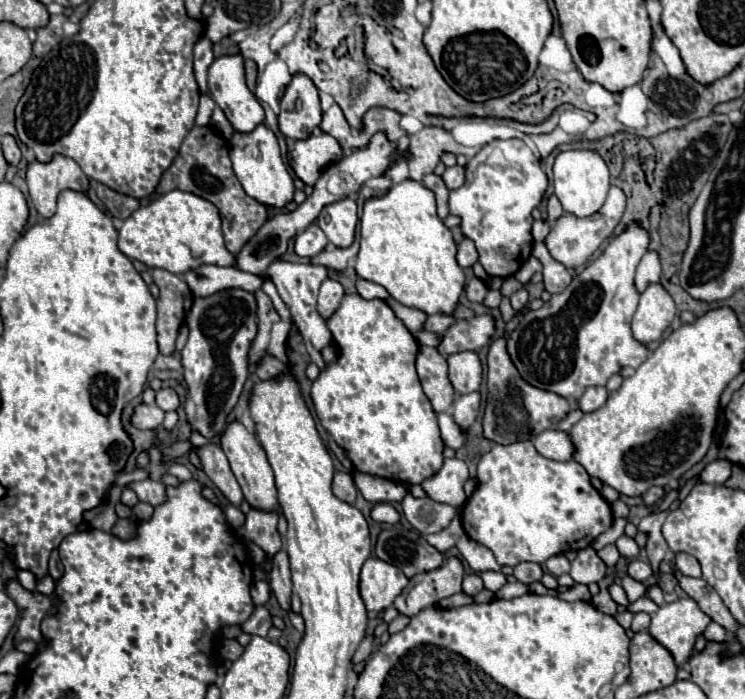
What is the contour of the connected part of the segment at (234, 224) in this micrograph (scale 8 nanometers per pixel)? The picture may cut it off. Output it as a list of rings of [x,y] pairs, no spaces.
[[[192,128],[188,136],[182,142],[182,148],[172,162],[172,166],[164,172],[160,186],[162,192],[170,190],[184,190],[192,192],[196,196],[202,196],[210,200],[222,216],[222,230],[226,240],[226,250],[232,254],[238,254],[242,246],[258,232],[258,228],[266,222],[268,208],[264,204],[258,204],[254,198],[246,196],[242,186],[238,184],[238,178],[232,172],[232,162],[228,158],[228,144],[226,140],[212,132],[210,128]]]

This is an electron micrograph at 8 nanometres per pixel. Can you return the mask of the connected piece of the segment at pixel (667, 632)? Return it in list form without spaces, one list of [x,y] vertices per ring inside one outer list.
[[[678,598],[652,614],[650,634],[670,650],[678,666],[684,666],[694,654],[696,638],[708,624],[710,616],[706,616],[692,598]]]

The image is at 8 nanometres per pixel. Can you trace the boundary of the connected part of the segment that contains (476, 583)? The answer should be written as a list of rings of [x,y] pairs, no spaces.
[[[468,574],[468,576],[464,576],[464,582],[462,582],[464,594],[476,596],[482,588],[484,588],[484,584],[482,584],[482,578],[480,578],[478,574]]]

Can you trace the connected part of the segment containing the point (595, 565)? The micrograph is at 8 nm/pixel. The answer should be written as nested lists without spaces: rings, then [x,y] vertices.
[[[584,548],[578,552],[578,556],[572,560],[570,576],[576,584],[590,584],[600,582],[606,576],[606,564],[600,560],[594,548]]]

